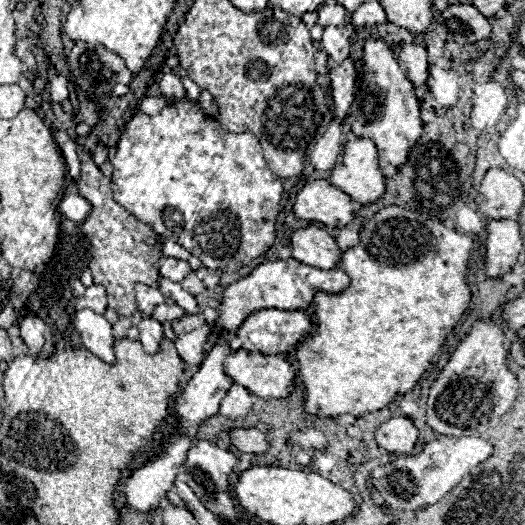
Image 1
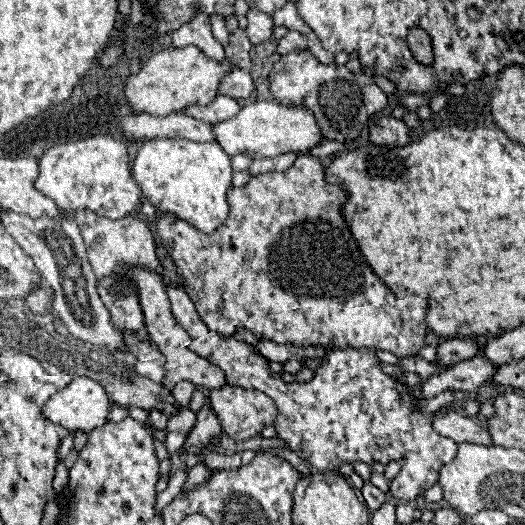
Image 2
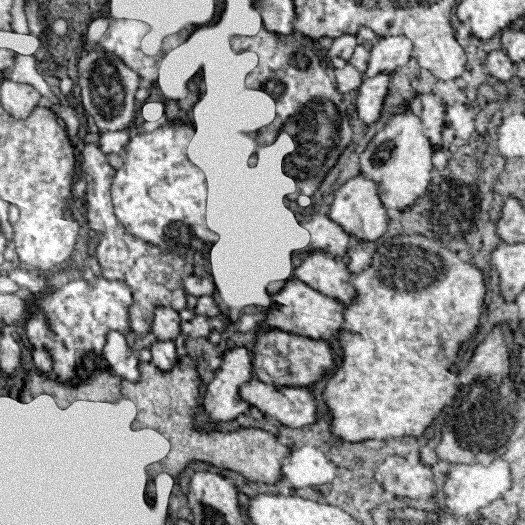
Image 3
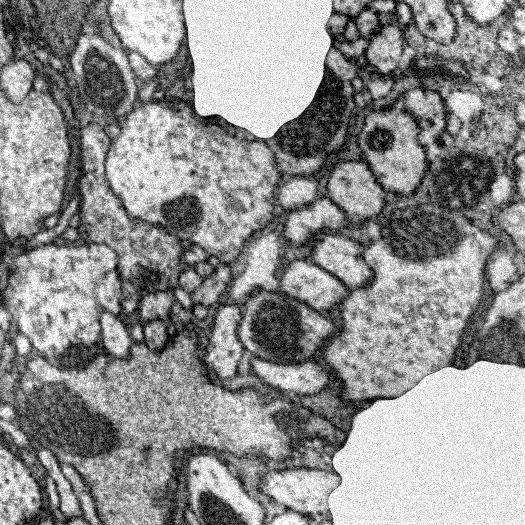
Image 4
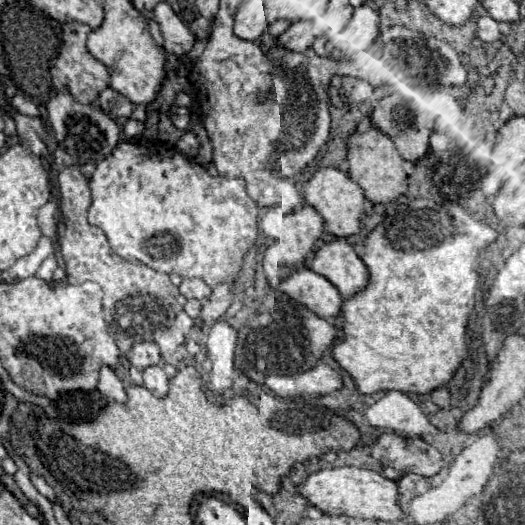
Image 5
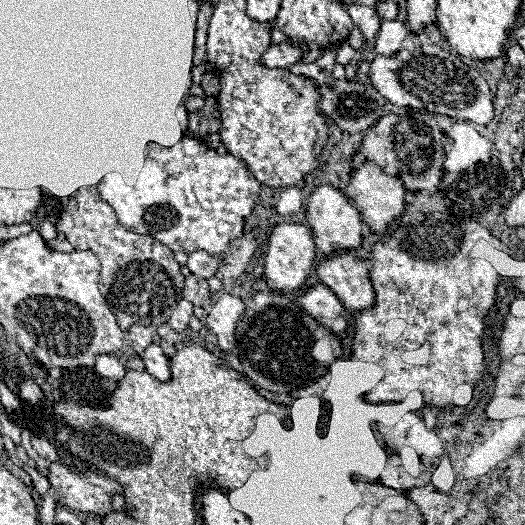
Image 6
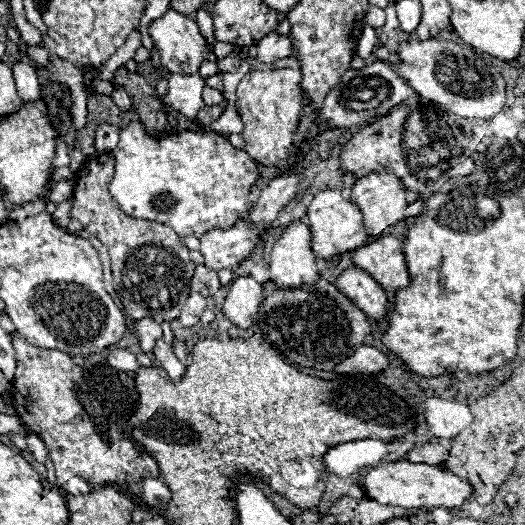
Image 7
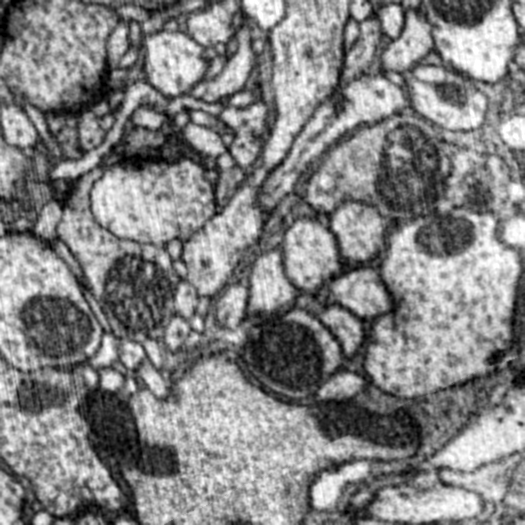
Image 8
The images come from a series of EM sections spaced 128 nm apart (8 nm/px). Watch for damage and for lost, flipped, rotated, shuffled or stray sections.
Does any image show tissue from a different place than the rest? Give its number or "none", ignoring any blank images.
2

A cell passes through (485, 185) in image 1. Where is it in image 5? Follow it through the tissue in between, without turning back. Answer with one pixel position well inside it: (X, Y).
(519, 141)

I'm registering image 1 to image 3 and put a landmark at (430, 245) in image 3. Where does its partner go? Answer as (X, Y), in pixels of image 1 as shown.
(426, 211)

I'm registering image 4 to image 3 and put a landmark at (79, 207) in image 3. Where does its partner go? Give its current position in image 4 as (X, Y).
(79, 188)

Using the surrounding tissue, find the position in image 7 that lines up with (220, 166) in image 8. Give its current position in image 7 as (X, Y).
(239, 151)

